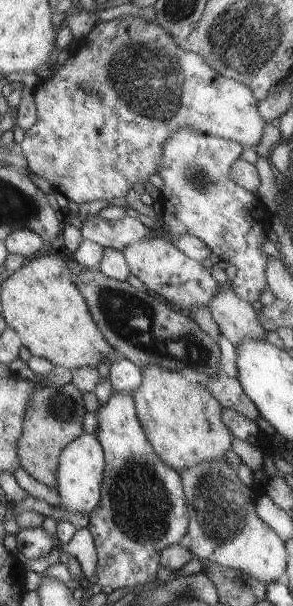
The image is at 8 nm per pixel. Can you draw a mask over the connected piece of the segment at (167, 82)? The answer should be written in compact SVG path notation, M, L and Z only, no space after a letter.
M132 16L116 18L110 22L98 21L92 31L78 42L77 51L70 52L70 57L64 68L58 70L58 72L54 71L50 80L40 81L38 86L33 89L38 119L32 128L25 131L24 139L20 143L28 167L37 175L47 178L52 188L60 192L66 199L81 205L97 199L111 200L113 197L126 197L128 190L134 184L144 182L150 174L158 174L164 144L181 127L191 127L203 134L232 140L241 143L245 148L256 147L264 136L267 121L257 110L258 101L255 100L252 90L247 85L216 73L198 53L183 49L182 42L176 41L160 24L146 22L142 18Z

